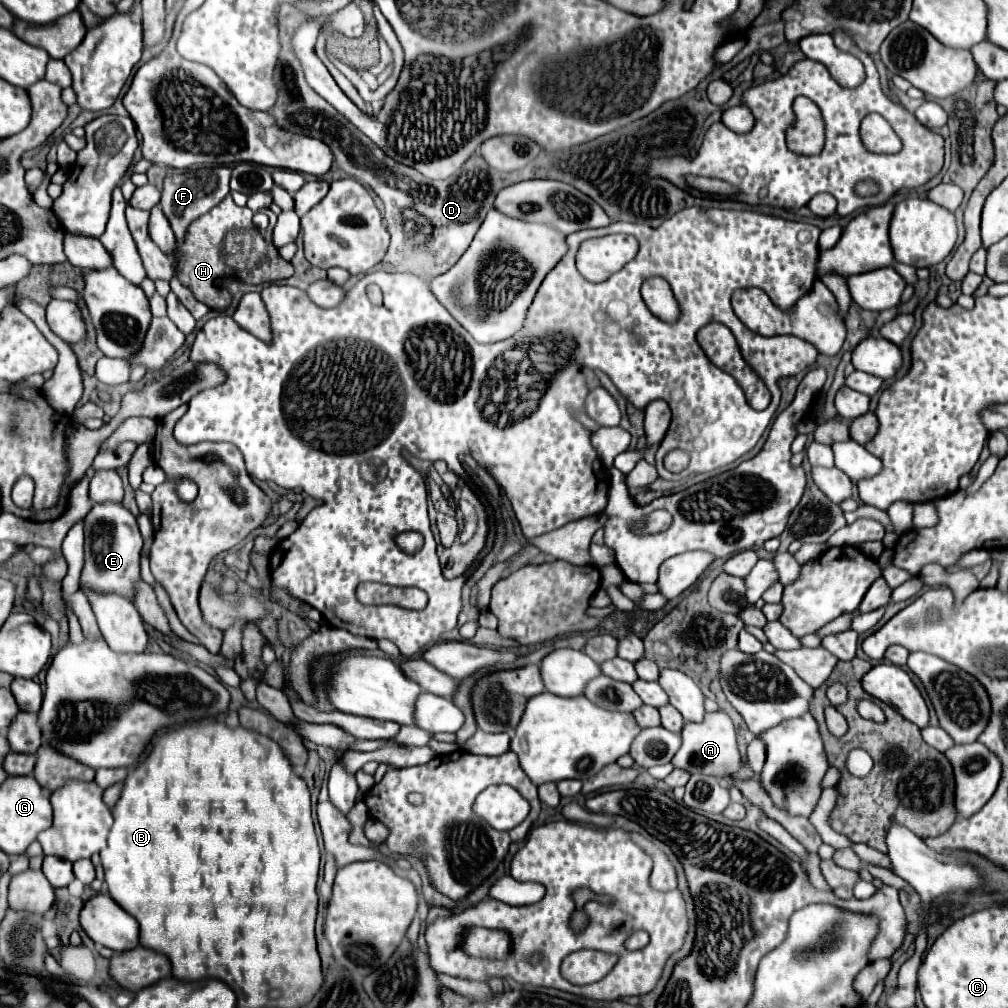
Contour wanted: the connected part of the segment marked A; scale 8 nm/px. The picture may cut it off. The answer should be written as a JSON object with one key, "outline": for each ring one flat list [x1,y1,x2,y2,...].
{"outline":[[720,710,720,712,708,712,702,722,686,722,682,728,682,746,672,758,674,768,682,768,690,774,702,772,708,776,724,778,724,776,734,776,740,766,744,766,738,744,736,744,736,730,732,720]]}

